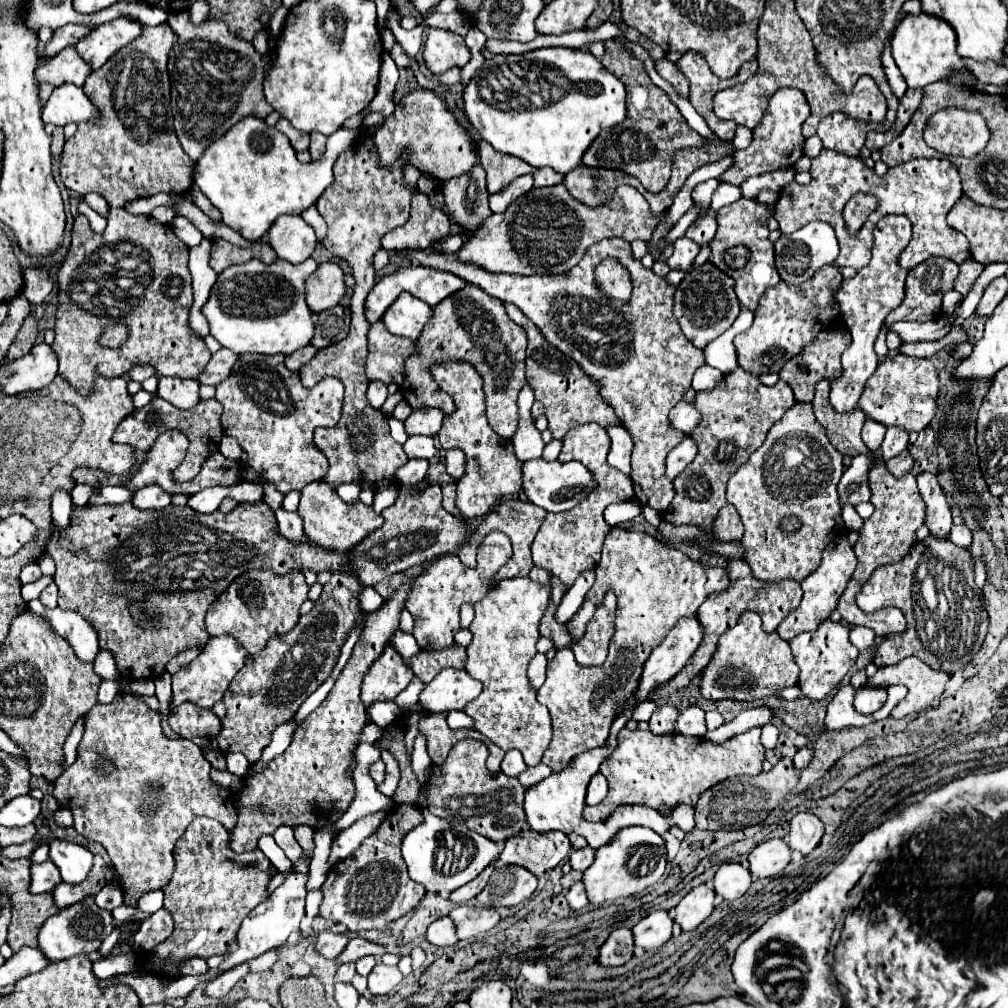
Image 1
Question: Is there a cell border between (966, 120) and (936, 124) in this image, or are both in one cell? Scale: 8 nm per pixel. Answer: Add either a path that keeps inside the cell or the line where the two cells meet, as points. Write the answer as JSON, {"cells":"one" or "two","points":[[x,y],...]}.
{"cells":"one","points":[[951,118]]}

